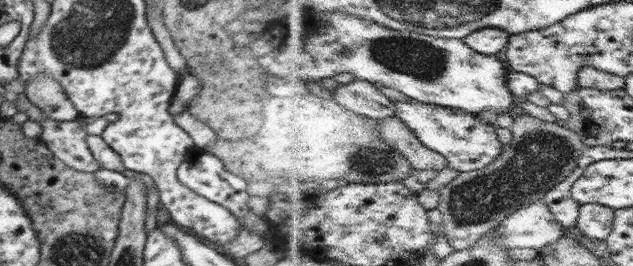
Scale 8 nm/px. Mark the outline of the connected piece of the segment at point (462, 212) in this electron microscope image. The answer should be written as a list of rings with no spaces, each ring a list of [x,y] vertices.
[[[528,113],[515,119],[511,127],[515,137],[510,144],[504,144],[504,153],[491,166],[470,172],[460,172],[460,176],[446,185],[441,191],[438,209],[443,213],[442,232],[450,245],[457,250],[464,250],[475,245],[489,232],[499,229],[512,213],[517,213],[532,203],[541,202],[546,195],[570,175],[580,169],[580,159],[585,152],[585,141],[579,133],[568,126],[558,125]]]

